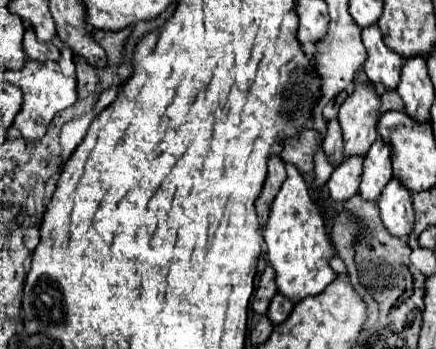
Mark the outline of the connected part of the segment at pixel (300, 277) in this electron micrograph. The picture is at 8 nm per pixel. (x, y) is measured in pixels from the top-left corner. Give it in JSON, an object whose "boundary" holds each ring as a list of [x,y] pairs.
{"boundary":[[[286,165],[286,171],[288,177],[270,203],[270,215],[264,223],[264,241],[268,247],[268,261],[276,271],[278,291],[292,303],[300,303],[308,295],[322,293],[334,281],[332,269],[328,267],[328,255],[334,247],[326,233],[320,209],[312,199],[312,189],[292,165]]]}

